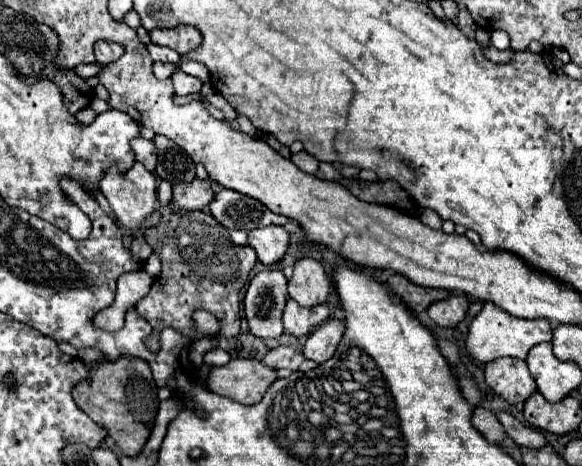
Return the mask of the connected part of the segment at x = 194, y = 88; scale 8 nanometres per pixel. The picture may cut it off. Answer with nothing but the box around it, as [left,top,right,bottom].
[171,68,201,94]

